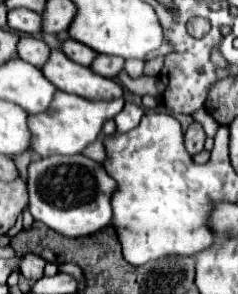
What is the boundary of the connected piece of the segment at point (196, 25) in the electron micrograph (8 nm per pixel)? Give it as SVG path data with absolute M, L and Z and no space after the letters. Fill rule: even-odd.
M194 17L194 19L188 21L188 33L190 33L194 39L198 39L198 31L208 31L208 29L210 29L210 21L208 21L208 19L198 19L198 17Z

